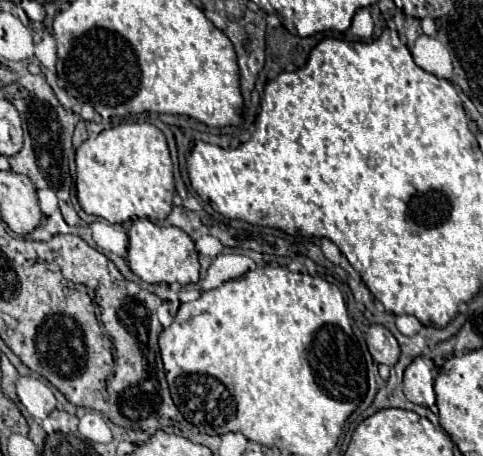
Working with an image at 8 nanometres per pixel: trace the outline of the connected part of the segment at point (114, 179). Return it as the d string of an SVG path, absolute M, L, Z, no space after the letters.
M127 122L113 126L109 130L99 132L95 138L87 138L76 149L76 184L77 198L81 208L87 214L105 218L111 224L121 224L125 220L137 218L149 218L153 222L163 222L171 208L173 208L173 194L175 194L175 180L173 180L173 164L167 148L167 140L163 132L149 124L149 122Z

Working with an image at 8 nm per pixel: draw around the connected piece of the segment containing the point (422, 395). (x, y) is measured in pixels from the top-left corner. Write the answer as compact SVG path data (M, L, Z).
M415 358L407 368L405 368L405 378L403 378L403 394L407 400L427 406L431 412L437 412L435 406L435 392L433 392L433 382L437 378L439 370L429 358Z

